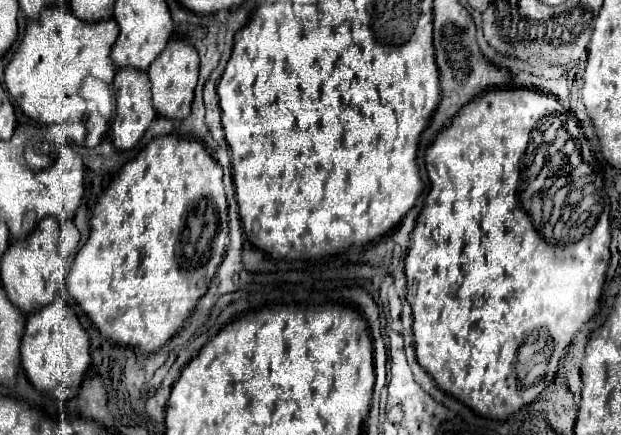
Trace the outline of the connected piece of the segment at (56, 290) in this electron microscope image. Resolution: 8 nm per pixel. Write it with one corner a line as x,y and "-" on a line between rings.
44,218
28,238
12,242
2,258
2,286
14,306
26,316
42,304
54,302
65,290
65,277
72,261
58,252
60,228
62,222
58,218

